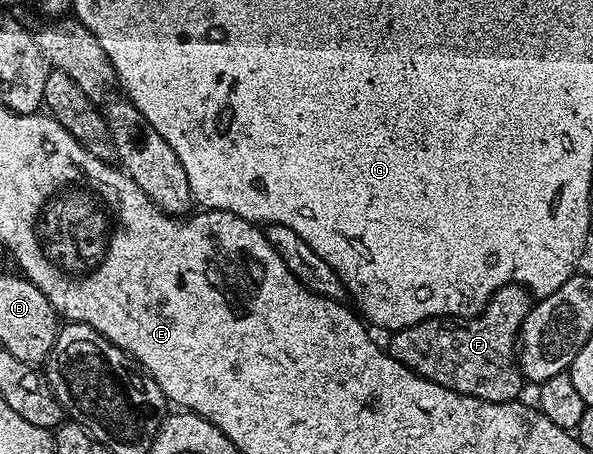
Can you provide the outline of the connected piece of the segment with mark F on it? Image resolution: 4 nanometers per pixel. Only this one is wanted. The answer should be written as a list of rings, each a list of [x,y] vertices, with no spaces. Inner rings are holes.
[[[503,286],[488,301],[482,313],[474,318],[427,318],[404,330],[395,331],[386,342],[386,349],[406,368],[410,368],[420,378],[428,378],[442,388],[450,388],[459,394],[474,396],[483,402],[510,402],[521,397],[520,389],[526,386],[526,379],[518,366],[518,339],[526,316],[532,310],[534,298],[527,289],[518,286]]]

